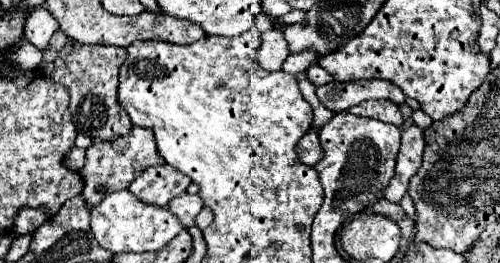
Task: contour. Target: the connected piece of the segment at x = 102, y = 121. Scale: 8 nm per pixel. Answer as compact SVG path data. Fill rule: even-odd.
M70 40L54 60L54 72L46 74L50 82L62 84L70 94L70 112L78 132L90 138L118 138L128 134L132 122L118 104L118 70L128 58L126 48L118 46L84 46Z

